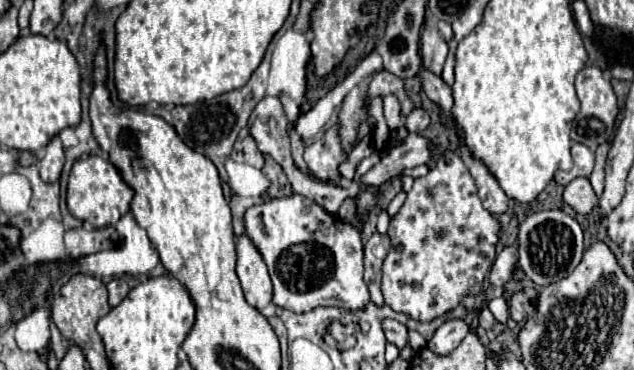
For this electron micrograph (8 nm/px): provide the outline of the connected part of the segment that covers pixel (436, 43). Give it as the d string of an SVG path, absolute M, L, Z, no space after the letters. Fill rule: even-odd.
M425 27L421 37L421 51L423 51L423 65L435 75L441 75L443 63L447 59L447 43L441 39L437 29Z

